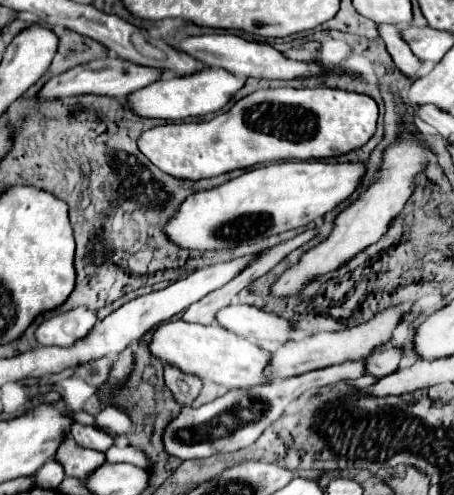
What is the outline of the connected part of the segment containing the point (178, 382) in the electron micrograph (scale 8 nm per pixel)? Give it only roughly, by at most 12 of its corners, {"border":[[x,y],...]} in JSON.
{"border":[[165,365],[165,383],[183,405],[193,403],[201,379]]}

